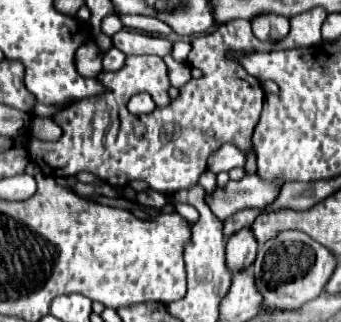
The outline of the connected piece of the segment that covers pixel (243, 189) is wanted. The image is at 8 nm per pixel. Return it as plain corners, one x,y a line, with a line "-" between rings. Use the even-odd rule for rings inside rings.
245,175
241,181
229,181
223,191
217,189
213,195
207,195
207,203
211,211
225,221
239,209
265,207
277,197
277,193
279,189
275,189
275,185
261,181
257,175

